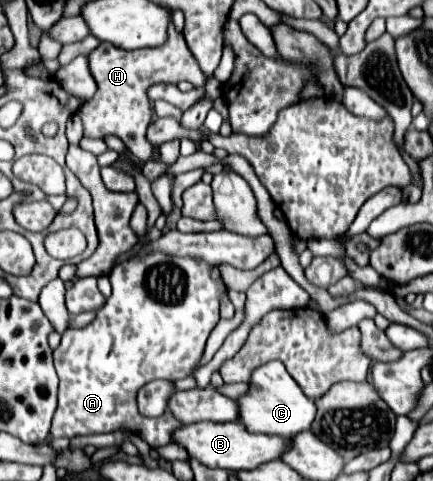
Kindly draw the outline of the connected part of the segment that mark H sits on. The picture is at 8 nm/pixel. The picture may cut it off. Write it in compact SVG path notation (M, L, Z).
M173 22L167 28L167 40L157 48L123 50L113 44L99 44L89 56L89 70L97 82L97 92L79 108L85 134L91 138L103 138L107 134L119 136L137 162L147 162L151 158L151 144L147 140L147 126L151 122L151 102L147 98L147 88L157 82L177 84L181 80L193 86L205 86L207 76L201 72L195 56L189 52L185 38Z

